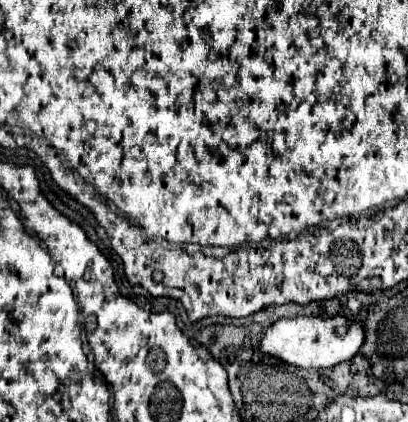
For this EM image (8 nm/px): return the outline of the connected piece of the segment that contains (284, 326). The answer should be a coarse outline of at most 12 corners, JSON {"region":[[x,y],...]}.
{"region":[[344,316],[280,318],[260,354],[332,368],[364,342]]}

